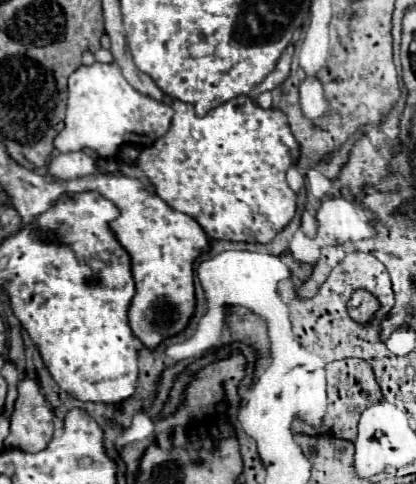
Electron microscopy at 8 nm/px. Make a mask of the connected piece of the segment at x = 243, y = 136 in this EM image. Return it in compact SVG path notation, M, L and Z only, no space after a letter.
M237 96L231 102L209 110L203 118L195 114L193 104L173 100L171 106L175 116L169 132L153 142L153 146L141 150L137 166L121 164L121 174L149 178L161 200L165 200L173 210L193 216L213 240L251 244L271 242L291 222L297 210L297 194L289 188L285 172L295 164L295 160L299 160L299 142L289 128L287 116L275 108L263 110L249 96Z

